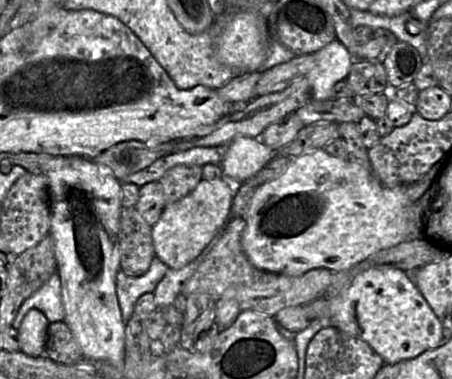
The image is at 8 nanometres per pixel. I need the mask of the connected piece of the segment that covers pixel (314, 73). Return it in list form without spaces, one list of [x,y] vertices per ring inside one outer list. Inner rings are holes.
[[[337,39],[315,52],[316,65],[306,77],[311,86],[311,99],[329,100],[335,96],[335,85],[348,76],[354,58]]]

